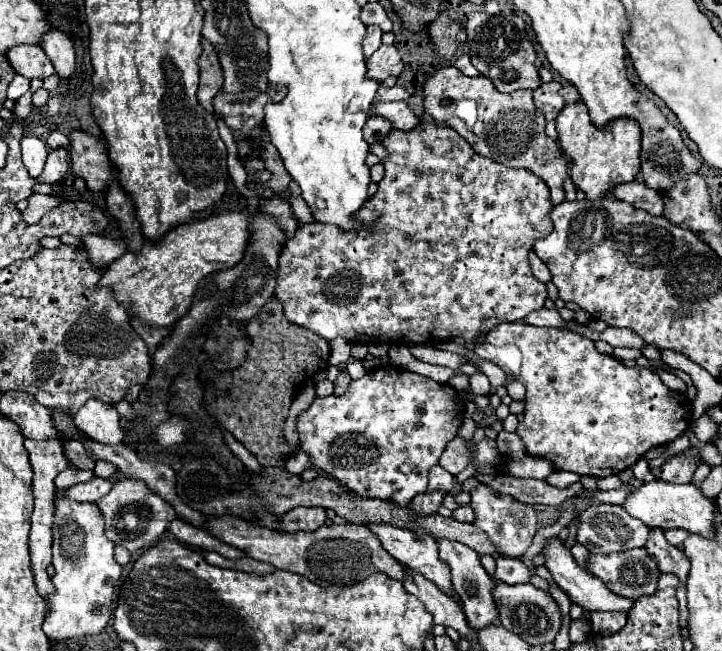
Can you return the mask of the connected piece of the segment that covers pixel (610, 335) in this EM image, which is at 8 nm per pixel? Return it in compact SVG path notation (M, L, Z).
M577 326L575 332L585 334L591 340L605 340L613 348L617 348L617 346L623 346L623 348L645 348L647 346L647 342L643 338L639 338L639 334L629 330L629 328L607 328L603 332L593 332L587 326Z

